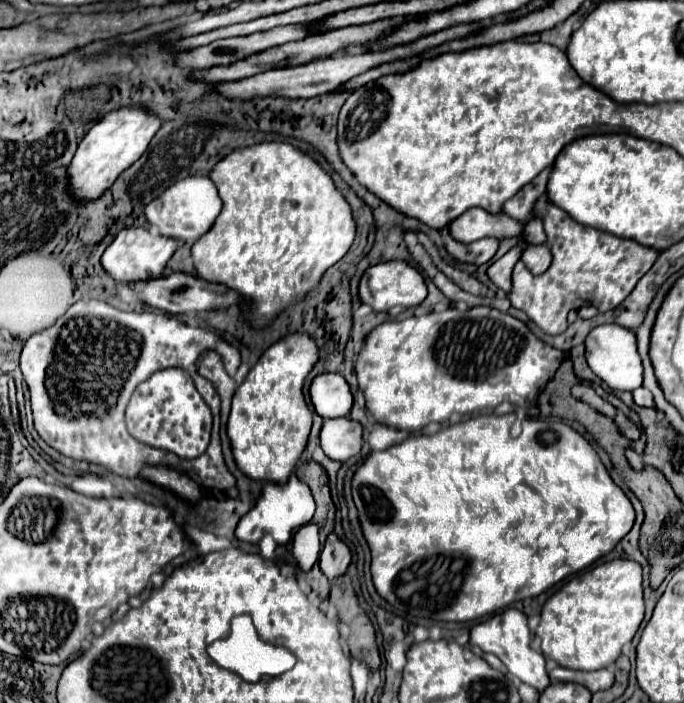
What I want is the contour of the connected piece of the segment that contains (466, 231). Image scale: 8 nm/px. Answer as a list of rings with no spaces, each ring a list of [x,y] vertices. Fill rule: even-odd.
[[[469,208],[457,220],[451,222],[449,230],[455,240],[469,244],[487,237],[503,240],[507,237],[521,236],[523,226],[515,218],[507,216],[503,210],[491,214],[483,208]]]

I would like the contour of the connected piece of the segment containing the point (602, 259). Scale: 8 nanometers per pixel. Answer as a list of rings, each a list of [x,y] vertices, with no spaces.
[[[546,192],[535,202],[533,212],[535,216],[543,218],[543,228],[549,236],[549,248],[553,248],[553,264],[545,274],[533,276],[519,262],[513,270],[509,300],[547,334],[555,336],[565,332],[569,310],[581,308],[581,304],[595,304],[599,312],[617,308],[617,304],[629,296],[639,278],[653,266],[657,258],[655,250],[645,248],[633,240],[623,240],[575,222],[561,208],[549,204]]]

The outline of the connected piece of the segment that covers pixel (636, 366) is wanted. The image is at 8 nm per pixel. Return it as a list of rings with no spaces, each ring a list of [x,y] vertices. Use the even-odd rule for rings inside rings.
[[[601,324],[593,328],[585,340],[587,346],[587,364],[589,368],[613,390],[629,390],[633,392],[643,384],[643,366],[637,352],[635,332],[621,328],[617,324]]]

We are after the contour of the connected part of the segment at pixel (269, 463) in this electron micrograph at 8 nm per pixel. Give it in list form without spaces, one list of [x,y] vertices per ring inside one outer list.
[[[293,332],[271,344],[249,370],[243,384],[237,386],[227,434],[237,466],[249,478],[285,482],[295,468],[311,430],[311,410],[303,396],[303,384],[317,360],[319,348],[315,338],[305,332]]]

